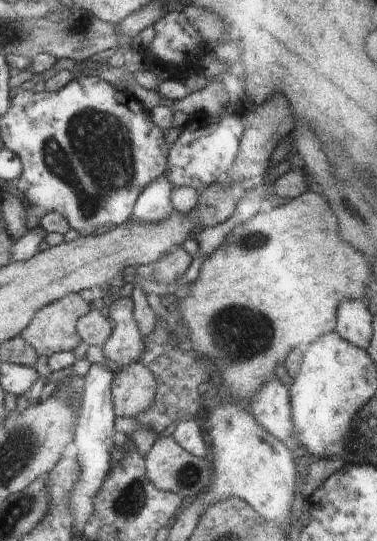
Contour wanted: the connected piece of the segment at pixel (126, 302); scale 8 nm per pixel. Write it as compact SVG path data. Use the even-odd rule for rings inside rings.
M120 297L104 309L107 317L115 322L109 339L102 345L107 359L116 360L121 366L139 361L145 347L136 319L132 316L132 299Z

